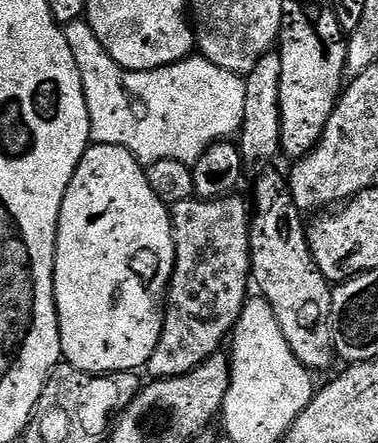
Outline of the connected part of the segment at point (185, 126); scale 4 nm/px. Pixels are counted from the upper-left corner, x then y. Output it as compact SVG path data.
M86 20L64 25L63 34L69 39L73 59L77 59L77 71L81 71L94 144L125 147L144 167L161 163L161 159L177 159L177 163L192 166L215 141L226 141L238 134L245 119L245 80L240 74L225 71L225 67L217 67L217 63L201 55L192 55L160 69L133 71L121 67L108 55Z

